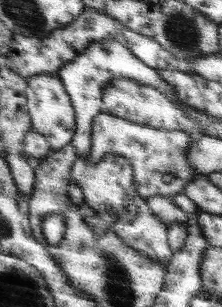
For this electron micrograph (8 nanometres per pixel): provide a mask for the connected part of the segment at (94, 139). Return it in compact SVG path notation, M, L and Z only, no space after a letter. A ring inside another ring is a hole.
M99 113L92 124L91 146L87 162L98 163L106 155L118 154L131 162L134 170L136 190L144 199L155 196L176 196L184 193L187 185L199 177L198 170L188 160L190 147L199 139L200 133L182 130L163 130L139 122L116 117L116 114ZM173 173L172 181L166 181L166 175Z

